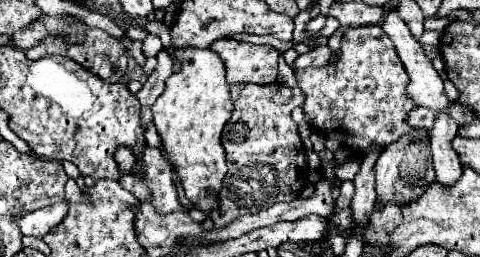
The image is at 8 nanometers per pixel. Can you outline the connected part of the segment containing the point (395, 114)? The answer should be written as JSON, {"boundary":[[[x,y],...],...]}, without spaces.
{"boundary":[[[379,25],[347,29],[337,63],[299,69],[297,81],[305,93],[305,115],[317,129],[327,131],[327,137],[341,141],[345,149],[363,155],[373,141],[387,147],[403,133],[411,131],[405,117],[415,109],[415,103],[405,95],[407,73],[403,71],[403,63],[391,39]]]}

